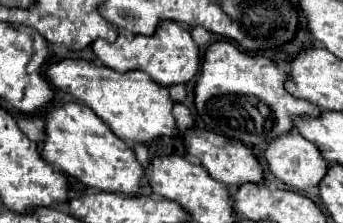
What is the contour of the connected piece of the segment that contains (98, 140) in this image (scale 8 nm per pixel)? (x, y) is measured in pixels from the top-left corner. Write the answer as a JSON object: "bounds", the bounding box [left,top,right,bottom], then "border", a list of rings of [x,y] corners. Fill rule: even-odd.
{"bounds":[41,103,145,195],"border":[[[67,103],[51,109],[45,115],[45,141],[41,145],[41,155],[47,163],[59,165],[59,171],[75,177],[85,187],[121,195],[143,193],[145,169],[137,161],[133,149],[119,139],[89,107],[81,109],[77,103]]]}

